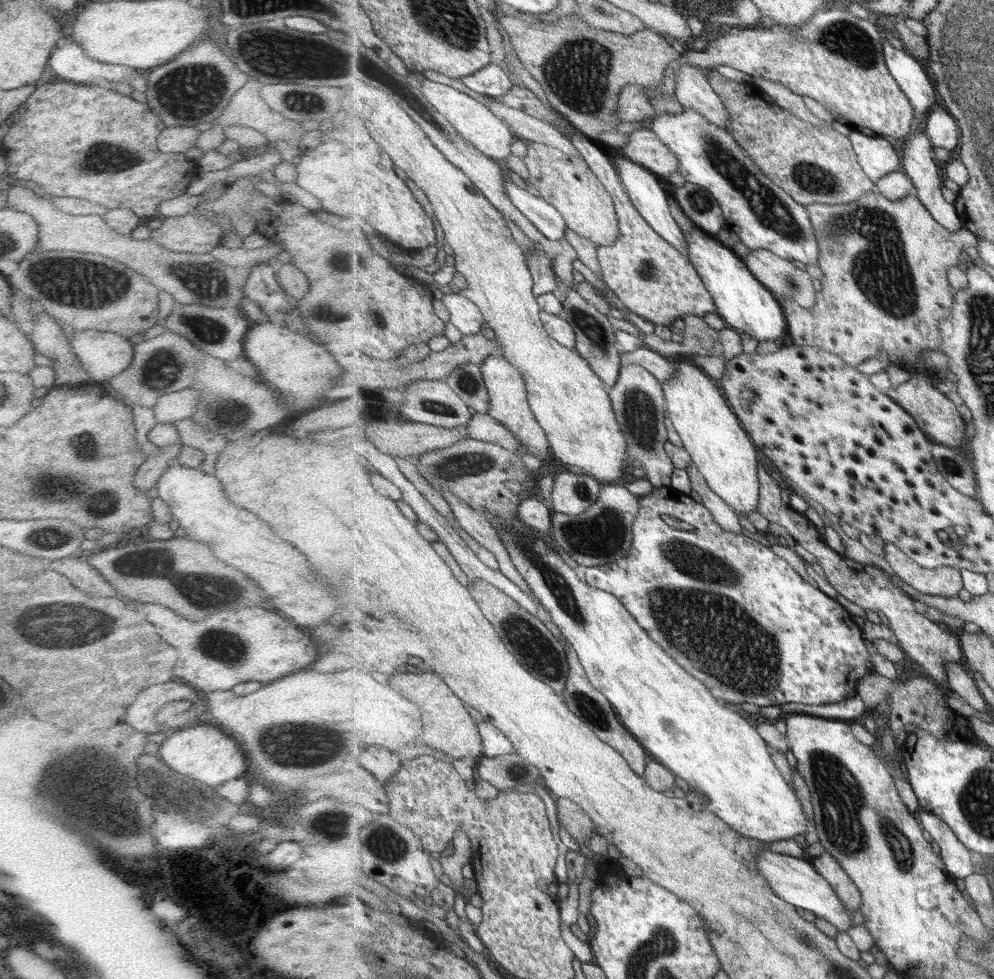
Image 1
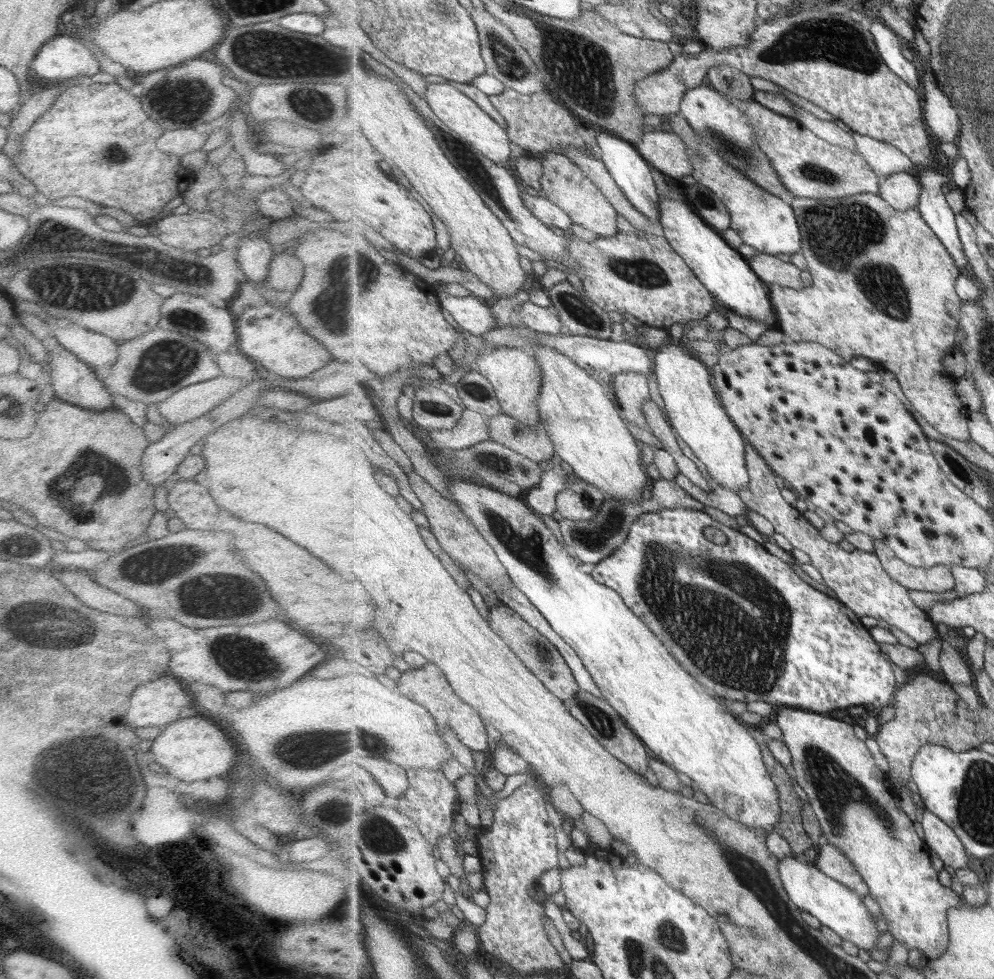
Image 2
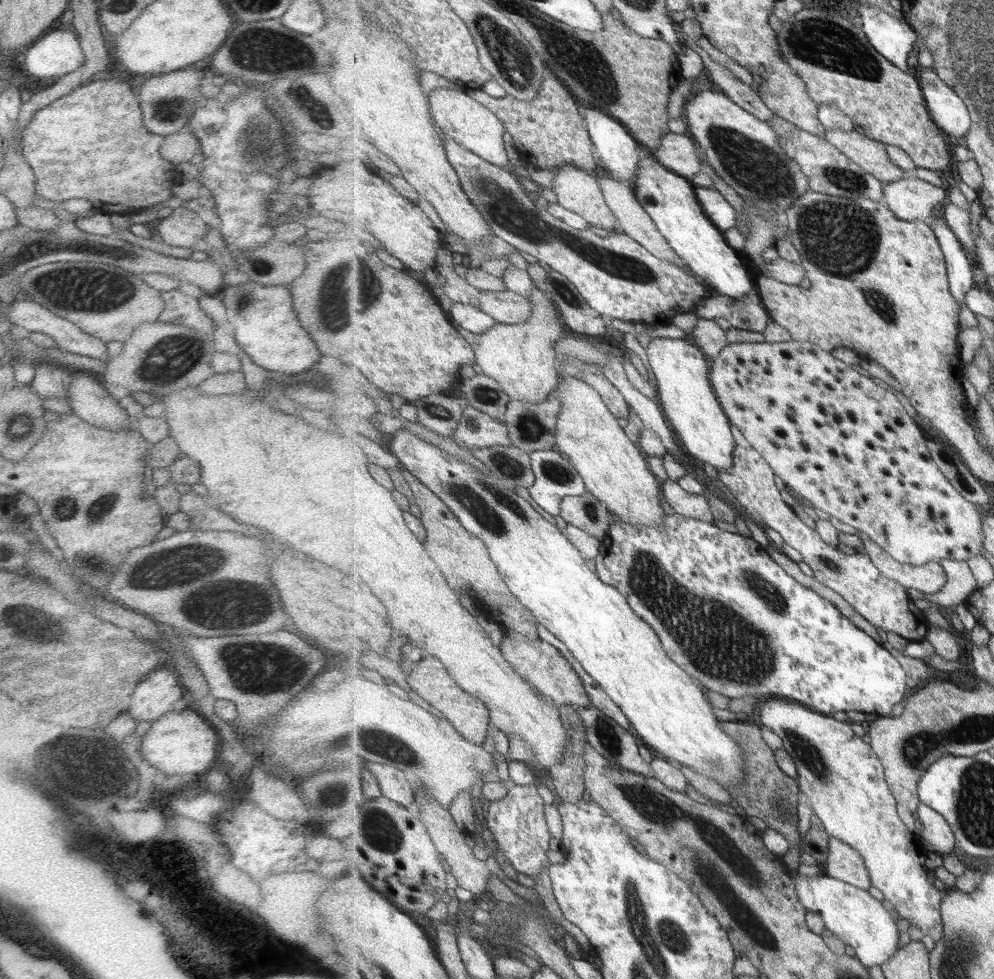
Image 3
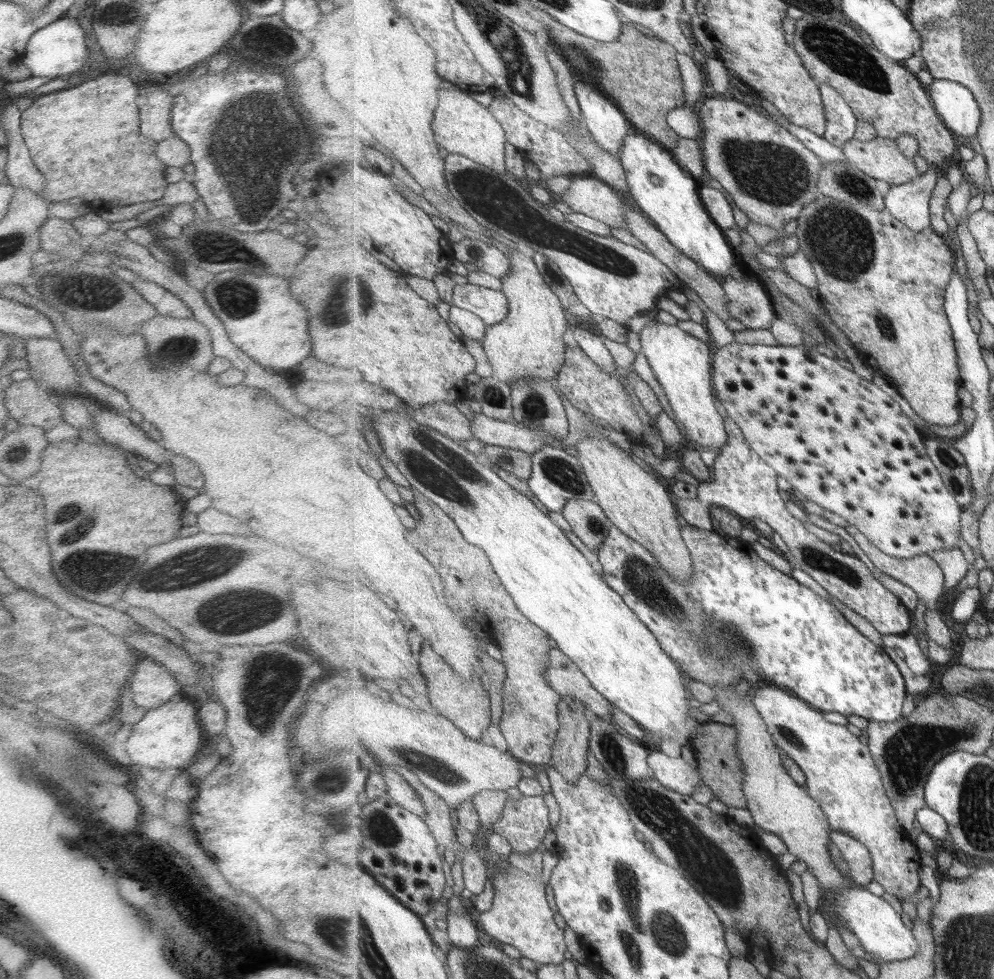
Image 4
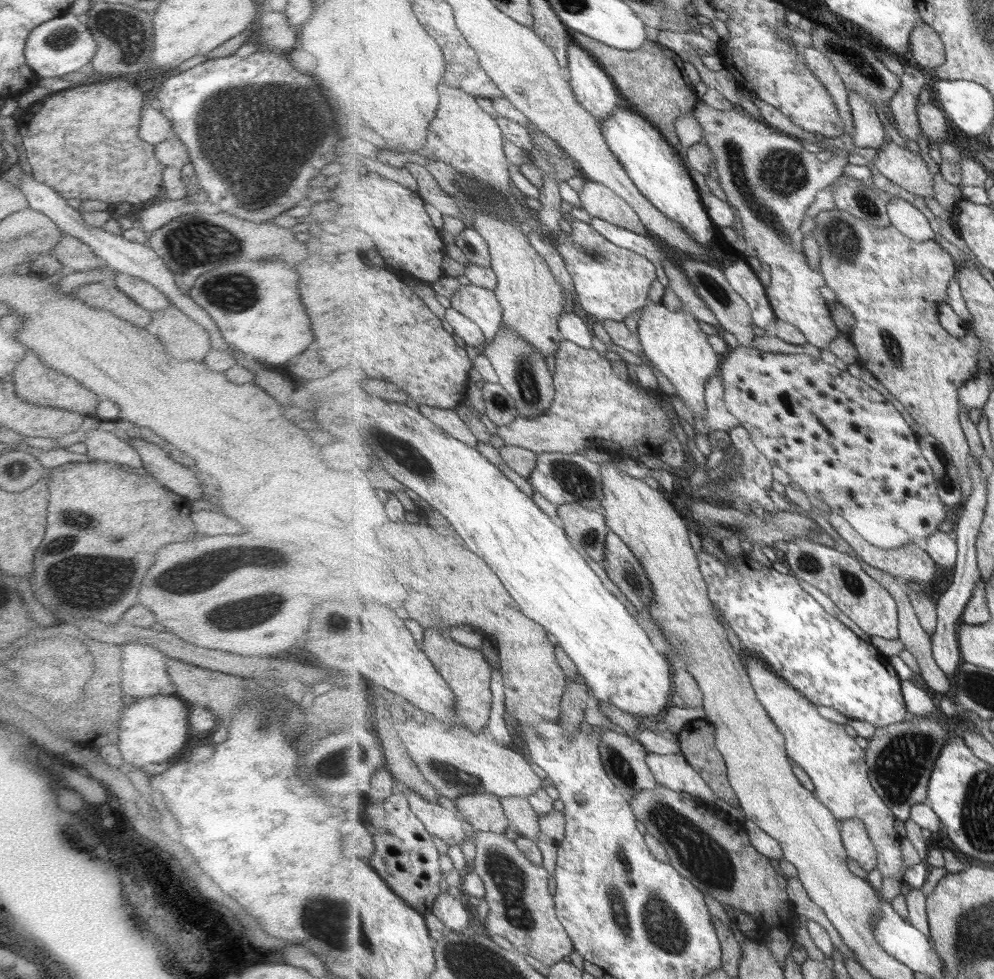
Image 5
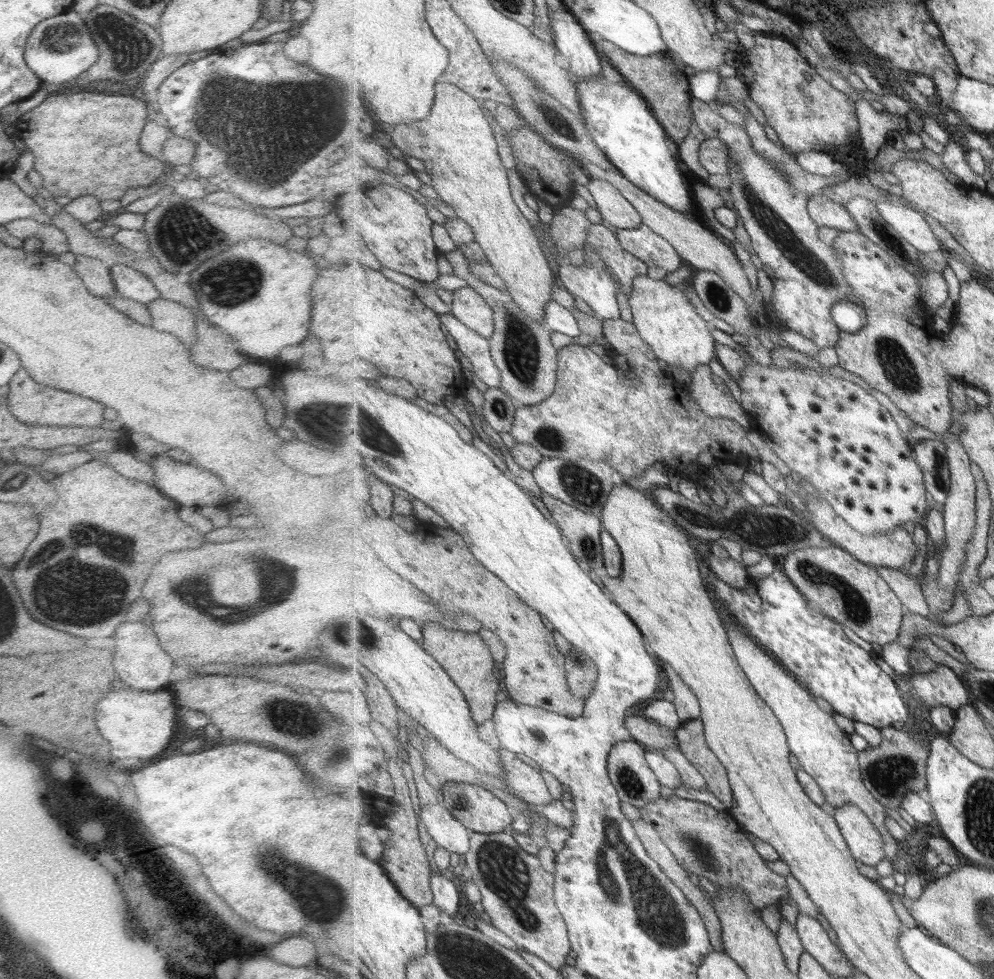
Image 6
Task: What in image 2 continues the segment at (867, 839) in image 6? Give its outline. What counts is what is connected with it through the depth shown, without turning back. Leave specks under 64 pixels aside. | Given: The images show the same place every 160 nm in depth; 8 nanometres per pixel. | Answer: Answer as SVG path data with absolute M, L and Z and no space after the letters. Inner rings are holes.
M827 842L820 847L814 864L821 872L828 873L830 877L841 881L841 884L852 888L862 897L870 894L870 888L864 876L855 868L855 864L849 860L845 851L834 844Z

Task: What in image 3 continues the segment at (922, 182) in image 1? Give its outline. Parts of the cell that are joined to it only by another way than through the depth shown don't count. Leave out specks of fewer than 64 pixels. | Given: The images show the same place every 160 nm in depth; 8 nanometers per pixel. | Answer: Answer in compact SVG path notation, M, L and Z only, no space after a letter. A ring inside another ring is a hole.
M941 211L932 216L929 222L946 256L952 295L956 297L960 308L968 307L967 295L976 287L976 283L973 282L973 268L969 262L969 254L961 248L962 243L957 239Z

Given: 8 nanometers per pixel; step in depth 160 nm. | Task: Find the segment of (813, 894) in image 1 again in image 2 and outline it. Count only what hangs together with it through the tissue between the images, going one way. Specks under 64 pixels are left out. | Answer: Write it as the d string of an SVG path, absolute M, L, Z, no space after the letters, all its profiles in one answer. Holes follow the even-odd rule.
M793 856L780 859L780 878L784 887L790 894L791 900L802 911L807 911L822 922L822 926L828 926L834 930L844 941L856 944L863 955L877 948L877 942L881 938L882 931L877 926L877 917L869 912L865 906L863 897L852 888L841 884L841 881L830 877L828 873L821 872L815 864L802 864Z

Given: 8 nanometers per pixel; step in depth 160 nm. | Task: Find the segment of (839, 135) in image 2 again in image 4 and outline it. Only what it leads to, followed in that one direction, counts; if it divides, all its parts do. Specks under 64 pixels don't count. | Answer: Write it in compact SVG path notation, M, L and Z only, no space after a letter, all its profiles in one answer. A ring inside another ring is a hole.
M878 137L865 143L853 138L842 149L851 164L876 180L885 181L890 186L911 183L922 175L913 164L913 159L901 153L896 140Z

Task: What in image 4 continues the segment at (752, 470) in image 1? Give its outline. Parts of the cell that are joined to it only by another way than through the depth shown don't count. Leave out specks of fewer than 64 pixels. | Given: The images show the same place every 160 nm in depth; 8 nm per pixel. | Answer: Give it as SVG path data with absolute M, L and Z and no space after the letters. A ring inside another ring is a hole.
M655 320L654 323L647 325L641 332L642 350L647 358L653 373L661 384L663 391L669 400L670 406L678 422L684 427L689 442L693 444L692 450L699 452L705 450L708 446L718 448L717 452L728 443L728 432L726 431L725 418L720 415L719 408L716 407L716 394L714 391L713 373L714 356L711 356L709 344L691 336L689 332L681 330L677 325L667 325Z

